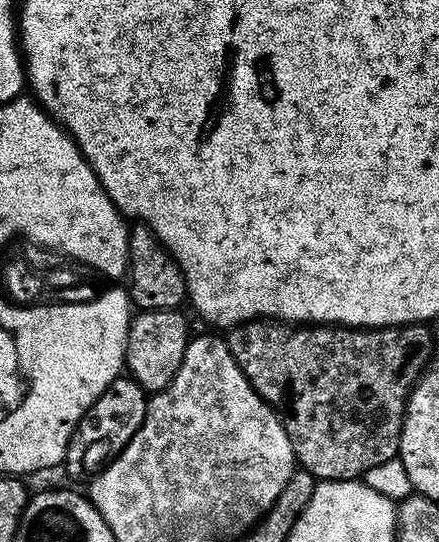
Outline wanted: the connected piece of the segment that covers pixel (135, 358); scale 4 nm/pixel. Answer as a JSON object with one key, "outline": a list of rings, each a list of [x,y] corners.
{"outline":[[[148,310],[140,313],[131,323],[126,369],[130,377],[141,383],[143,389],[152,395],[168,390],[177,372],[183,367],[193,331],[187,327],[187,322],[181,315],[179,310]]]}

